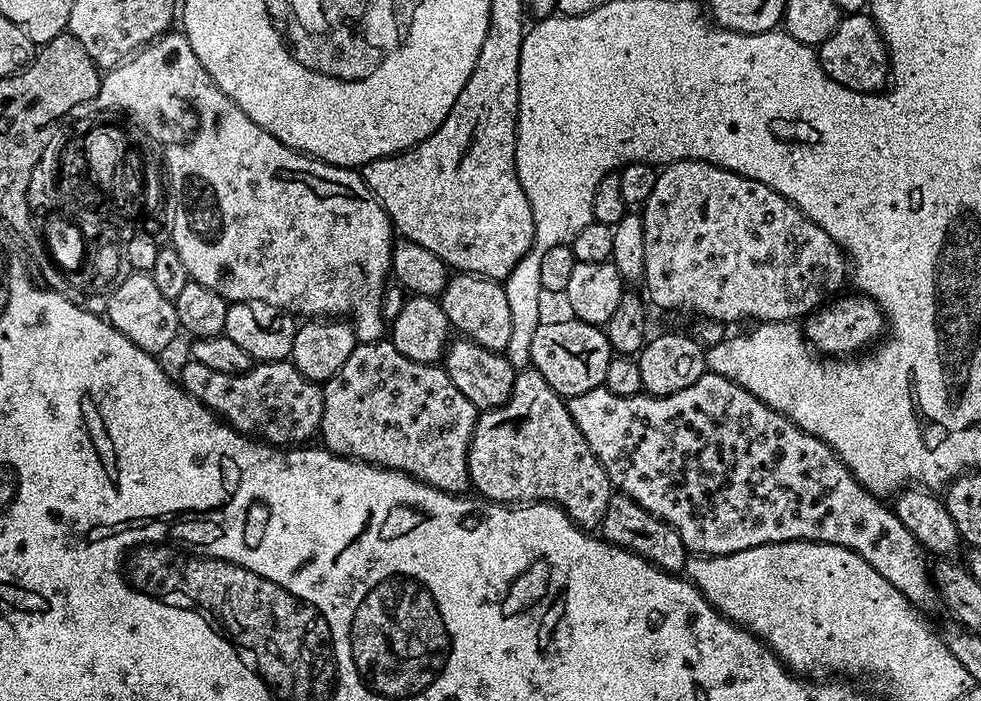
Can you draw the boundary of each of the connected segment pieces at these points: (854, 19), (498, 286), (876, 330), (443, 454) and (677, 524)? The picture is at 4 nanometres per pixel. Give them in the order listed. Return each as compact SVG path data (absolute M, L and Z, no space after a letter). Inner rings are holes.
M848 14L840 25L819 45L818 55L824 73L834 82L855 92L880 92L883 84L890 80L888 52L876 24L868 14Z
M462 272L449 279L438 299L449 325L455 331L457 328L461 337L473 340L491 352L503 353L506 342L510 342L510 306L501 281Z
M844 295L829 299L816 311L808 313L802 324L805 340L817 353L828 358L848 358L853 354L863 353L869 346L875 345L886 332L884 313L869 296Z
M387 339L373 344L357 343L356 349L342 362L342 370L331 376L323 385L324 405L318 433L323 447L335 456L349 456L352 460L364 460L379 468L394 468L405 472L423 484L434 486L443 492L464 494L469 491L468 447L474 434L478 410L450 382L448 373L436 364L423 364L398 354Z
M705 371L704 376L698 378L698 382L694 382L694 386L686 386L686 390L678 390L678 394L669 396L647 394L619 396L609 388L601 386L594 390L586 390L586 394L569 396L566 403L570 410L570 418L574 418L574 426L578 426L578 430L582 430L582 438L586 438L586 446L590 446L590 450L594 454L594 458L598 458L602 470L606 470L613 489L619 495L629 496L631 500L638 502L638 506L642 506L642 510L646 510L657 516L662 522L674 526L678 530L678 538L682 538L684 547L688 549L689 553L699 554L701 557L725 556L734 554L738 550L750 550L754 546L790 542L791 540L813 540L814 542L837 544L846 546L852 552L857 552L859 556L866 558L866 562L870 562L870 566L874 566L874 570L878 570L878 574L882 574L882 578L886 578L886 582L890 582L890 586L894 586L894 590L901 592L907 598L908 603L917 609L925 610L924 608L932 608L938 604L938 588L932 582L929 557L926 555L924 547L914 538L914 534L910 534L910 530L906 530L906 526L902 526L895 511L889 505L887 508L884 505L887 503L881 497L866 491L852 477L852 471L836 457L830 445L814 438L814 434L806 434L806 430L802 430L790 418L786 418L781 412L776 412L770 406L766 406L761 400L754 398L754 394L750 394L750 390L730 382L730 378L722 378L716 372Z

